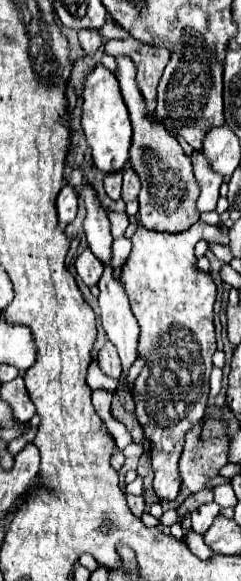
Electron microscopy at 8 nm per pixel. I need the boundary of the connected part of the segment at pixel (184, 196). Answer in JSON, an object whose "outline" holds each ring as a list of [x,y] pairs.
{"outline":[[[117,58],[119,70],[117,80],[121,84],[121,94],[127,104],[131,124],[133,124],[133,144],[131,144],[131,164],[139,174],[143,186],[139,194],[139,224],[155,232],[183,232],[199,222],[199,210],[195,206],[199,196],[199,184],[193,176],[191,160],[185,156],[179,142],[157,122],[145,118],[147,106],[139,88],[135,86],[135,66],[131,58]]]}

